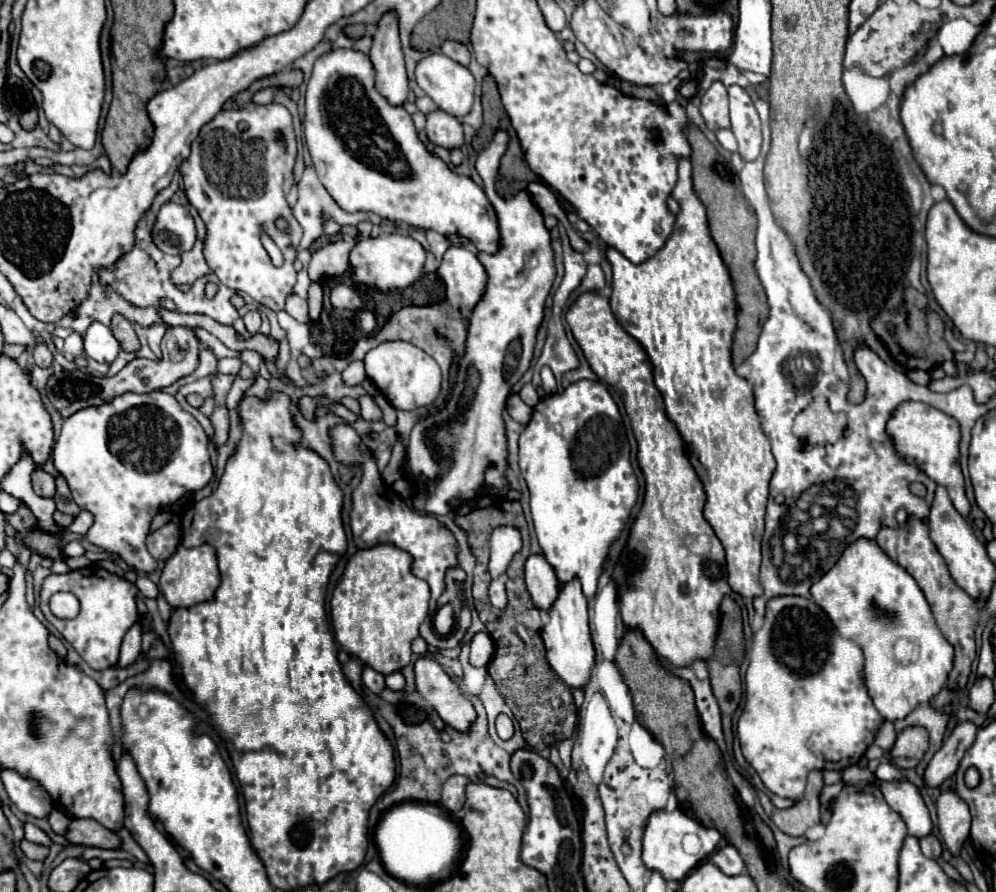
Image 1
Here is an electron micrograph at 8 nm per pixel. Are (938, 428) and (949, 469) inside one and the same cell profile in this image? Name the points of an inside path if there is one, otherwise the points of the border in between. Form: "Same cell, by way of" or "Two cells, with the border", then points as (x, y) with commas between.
Same cell, by way of (945, 450)

